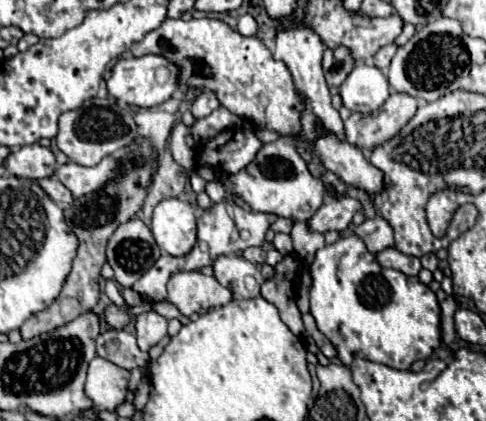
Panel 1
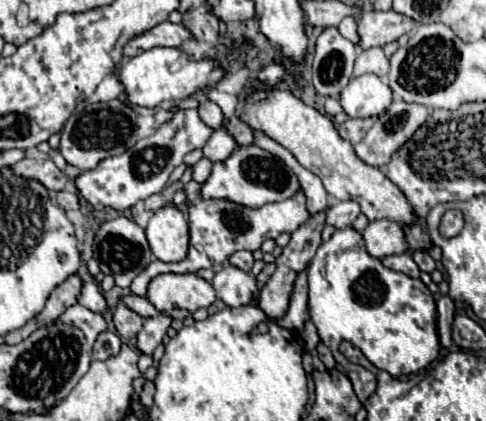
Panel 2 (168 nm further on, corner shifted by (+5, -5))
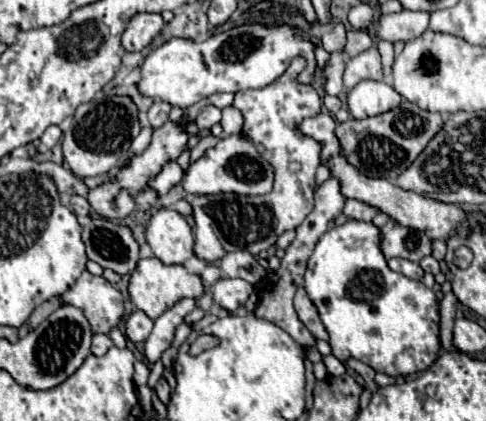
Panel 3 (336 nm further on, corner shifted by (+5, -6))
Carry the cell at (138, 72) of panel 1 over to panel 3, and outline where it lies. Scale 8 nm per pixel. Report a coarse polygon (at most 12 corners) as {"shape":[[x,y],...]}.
{"shape":[[241,25],[147,53],[137,89],[177,107],[275,83],[315,45]]}

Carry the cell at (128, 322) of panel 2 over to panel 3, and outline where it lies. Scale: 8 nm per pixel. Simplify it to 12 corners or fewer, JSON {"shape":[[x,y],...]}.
{"shape":[[133,309],[125,321],[125,335],[143,343],[153,321],[143,311]]}

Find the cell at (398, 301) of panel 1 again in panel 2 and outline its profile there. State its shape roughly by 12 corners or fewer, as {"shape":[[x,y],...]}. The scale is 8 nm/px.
{"shape":[[355,228],[321,242],[309,316],[391,376],[441,346],[433,294],[371,258]]}

